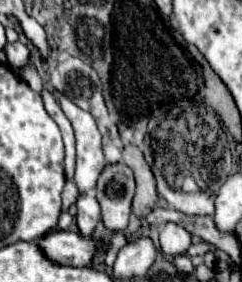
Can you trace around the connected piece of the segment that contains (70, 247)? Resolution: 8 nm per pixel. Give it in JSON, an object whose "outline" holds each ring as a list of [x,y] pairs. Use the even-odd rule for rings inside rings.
{"outline":[[[56,230],[36,240],[46,258],[60,266],[88,266],[96,254],[96,240],[76,232]]]}

